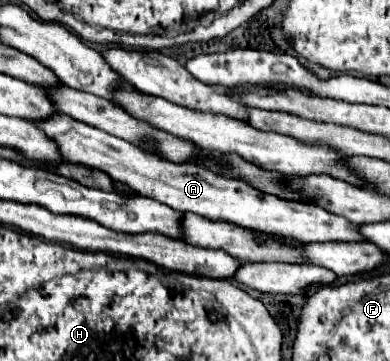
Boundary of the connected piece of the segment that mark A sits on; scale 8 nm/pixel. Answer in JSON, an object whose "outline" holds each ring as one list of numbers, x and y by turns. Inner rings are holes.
{"outline":[[55,113,55,117,47,117,47,121,31,121,31,123,39,125,39,129,43,129,43,133,47,133,47,137,51,137,51,141,59,145,59,153,65,161,101,169,109,173,113,181,125,183,129,189,137,191,139,195,157,199,177,211,191,211,201,217,231,221,245,229,257,229,257,231,289,237,301,243,363,239,355,229,355,223,331,215,329,211,317,205,303,203,303,201,283,201,281,197,271,197,269,193,259,193,259,189,251,189,251,185,247,185,245,181,227,179,223,175,215,175,195,165,175,165,157,155,153,157,151,153,143,153,143,149,139,149,137,145,131,145,129,141,121,141,119,137,103,133,63,113]]}

